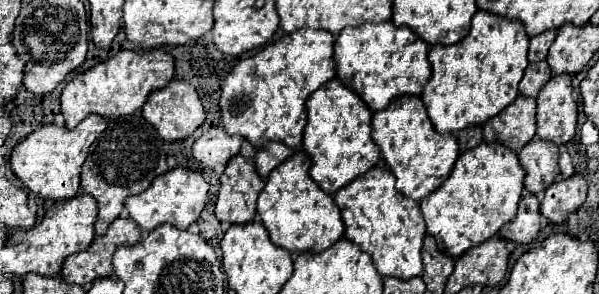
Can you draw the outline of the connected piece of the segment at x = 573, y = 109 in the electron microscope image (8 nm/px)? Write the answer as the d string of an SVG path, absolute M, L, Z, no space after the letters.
M560 74L542 88L536 102L536 134L554 144L568 144L576 132L578 104L572 94L572 76Z

